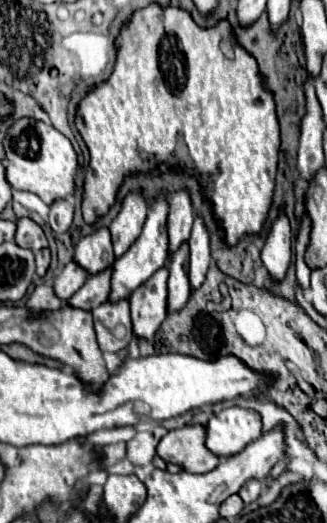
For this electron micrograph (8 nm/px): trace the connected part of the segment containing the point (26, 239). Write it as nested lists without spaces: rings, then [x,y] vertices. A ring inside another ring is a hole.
[[[20,218],[18,220],[16,242],[18,242],[18,246],[28,248],[32,252],[38,252],[42,248],[48,248],[48,240],[46,240],[42,228],[34,220],[30,220],[30,218]]]

